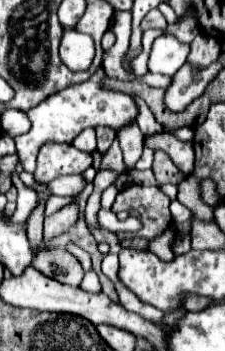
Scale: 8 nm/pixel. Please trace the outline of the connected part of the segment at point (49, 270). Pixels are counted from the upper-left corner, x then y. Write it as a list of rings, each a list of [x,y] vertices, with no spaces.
[[[59,247],[41,249],[33,259],[33,267],[59,283],[67,283],[73,287],[79,287],[83,279],[83,267],[79,259]]]

